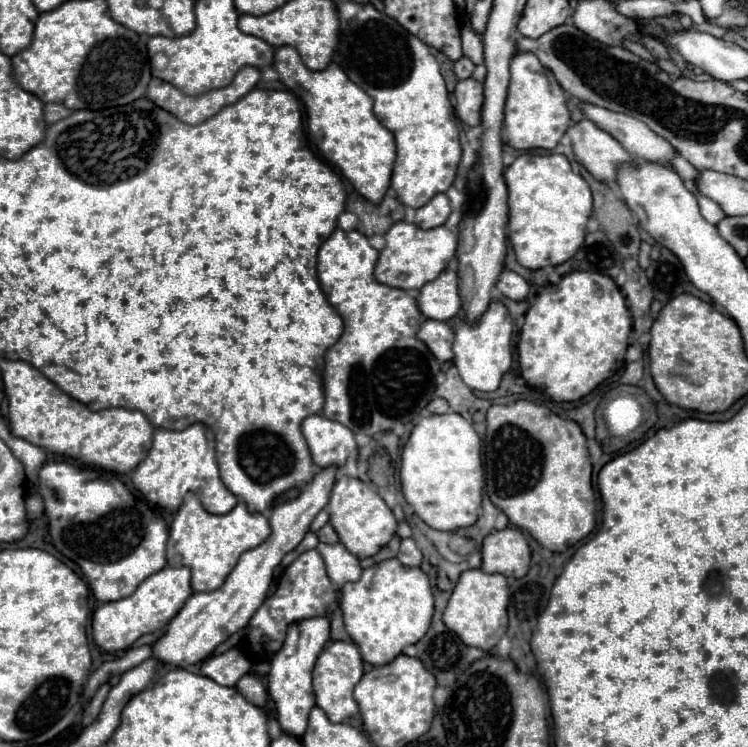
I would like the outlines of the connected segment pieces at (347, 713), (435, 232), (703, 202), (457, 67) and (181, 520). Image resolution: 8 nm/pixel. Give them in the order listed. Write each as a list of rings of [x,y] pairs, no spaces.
[[[330,642],[322,654],[316,660],[314,674],[312,674],[312,684],[314,684],[314,694],[316,694],[316,704],[326,712],[326,716],[332,722],[344,722],[346,718],[358,714],[358,704],[352,696],[354,686],[364,674],[364,662],[362,656],[352,642]]]
[[[404,220],[396,222],[386,234],[386,246],[380,252],[378,264],[374,268],[374,276],[378,282],[402,290],[422,288],[426,282],[438,278],[438,274],[448,266],[448,262],[456,254],[456,234],[446,226],[422,230],[416,224],[408,224]]]
[[[698,196],[698,204],[700,204],[702,216],[704,216],[710,224],[718,224],[718,222],[726,216],[726,214],[720,210],[720,206],[718,206],[714,200],[706,198],[706,196]]]
[[[460,58],[458,62],[454,62],[454,72],[456,72],[456,76],[460,78],[460,80],[464,80],[464,78],[470,78],[472,76],[472,72],[474,72],[474,64],[472,64],[472,60],[470,58]]]
[[[188,492],[170,526],[170,538],[166,550],[168,566],[188,566],[192,570],[192,590],[212,592],[224,584],[226,576],[236,566],[240,554],[260,546],[268,536],[270,536],[268,518],[260,512],[254,514],[248,512],[244,502],[238,502],[238,506],[228,514],[216,516],[202,508],[194,492]]]

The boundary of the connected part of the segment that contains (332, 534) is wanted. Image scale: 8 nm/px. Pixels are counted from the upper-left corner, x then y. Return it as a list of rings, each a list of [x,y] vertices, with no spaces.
[[[330,524],[322,526],[322,528],[316,532],[316,536],[318,536],[320,542],[326,542],[326,544],[336,544],[336,542],[338,542],[338,534],[336,534],[336,530],[334,530]]]

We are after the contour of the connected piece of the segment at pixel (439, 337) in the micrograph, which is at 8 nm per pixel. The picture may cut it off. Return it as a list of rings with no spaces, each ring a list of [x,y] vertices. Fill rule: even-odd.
[[[424,320],[416,336],[428,346],[428,350],[434,354],[438,362],[448,362],[454,358],[454,352],[452,352],[454,330],[446,322]]]

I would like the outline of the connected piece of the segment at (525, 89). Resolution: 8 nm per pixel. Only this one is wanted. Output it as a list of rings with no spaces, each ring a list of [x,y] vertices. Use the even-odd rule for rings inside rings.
[[[516,52],[510,62],[510,86],[504,108],[504,138],[506,144],[516,150],[544,148],[552,150],[560,142],[562,134],[570,124],[570,112],[566,106],[566,96],[558,80],[546,66],[540,64],[536,54]]]

